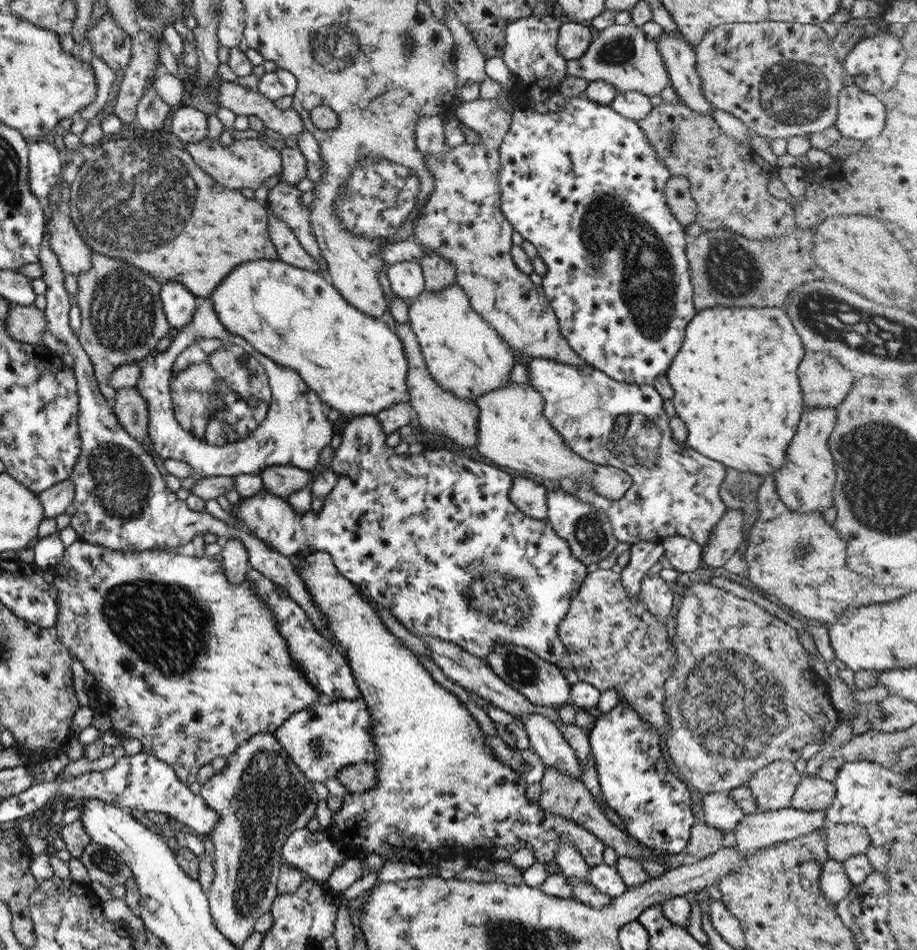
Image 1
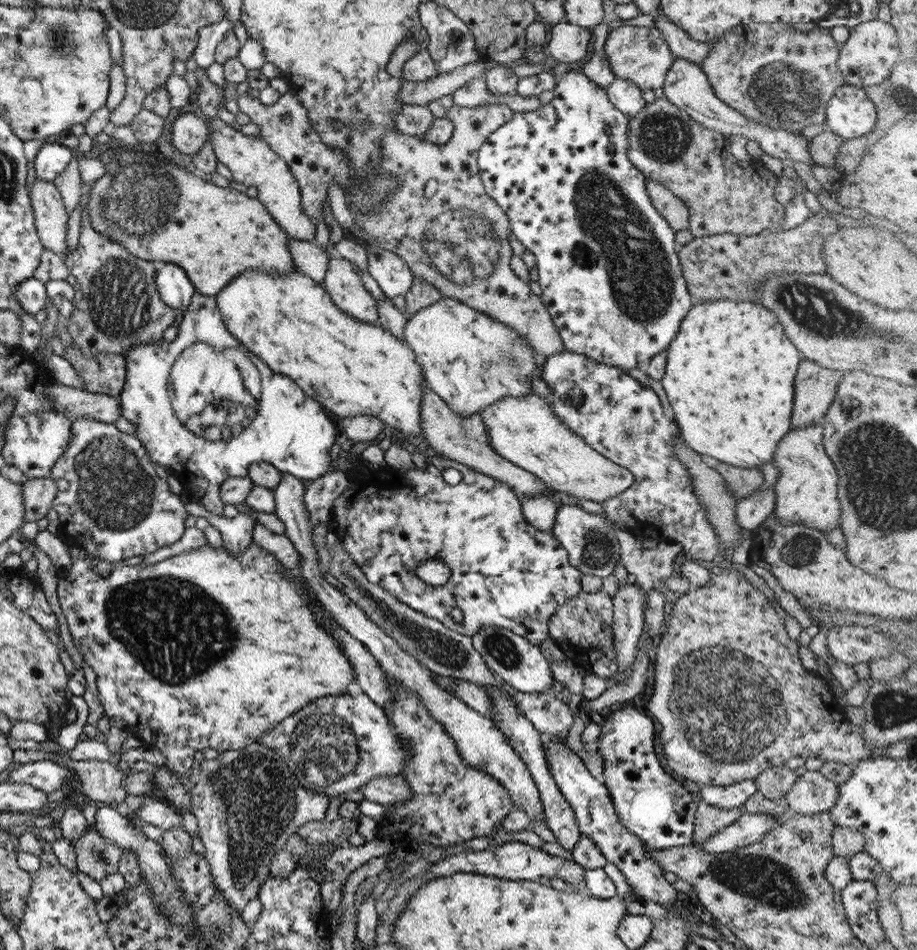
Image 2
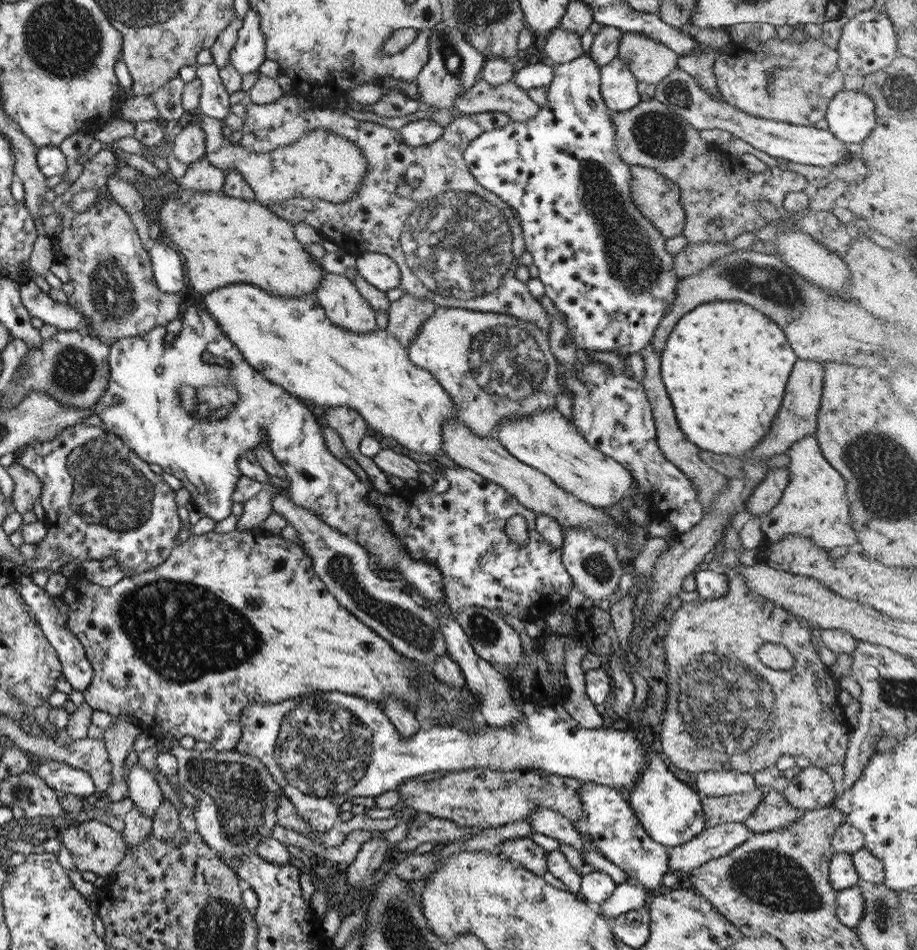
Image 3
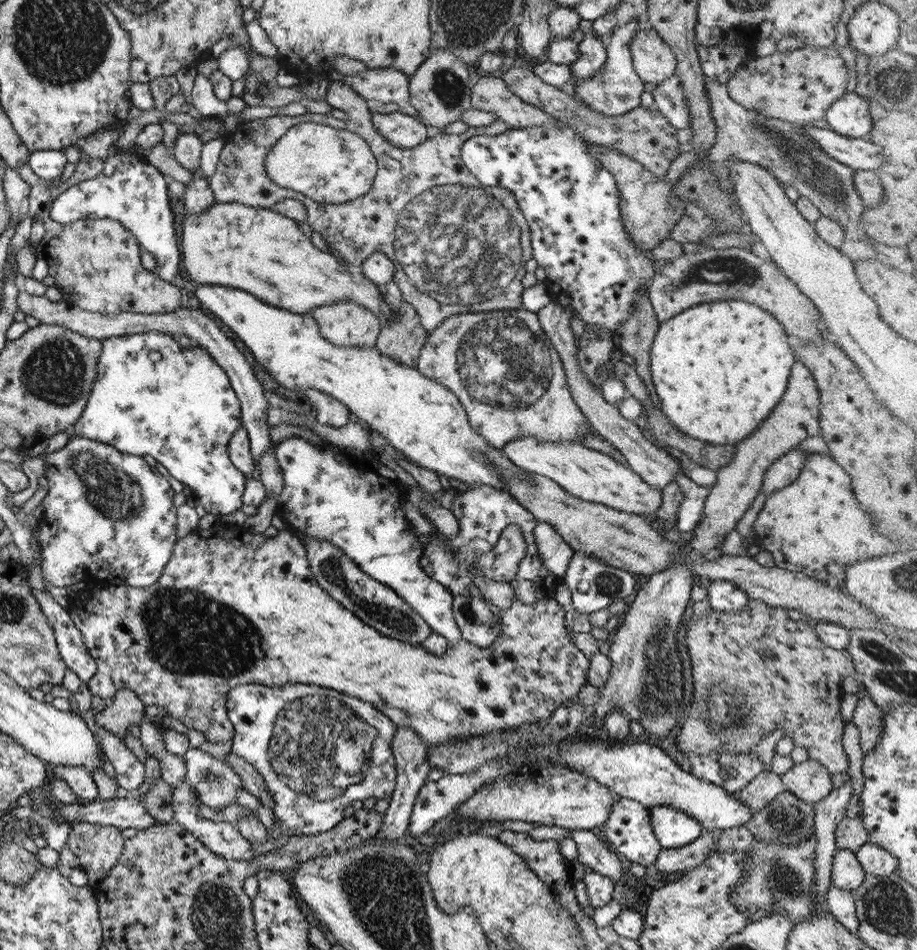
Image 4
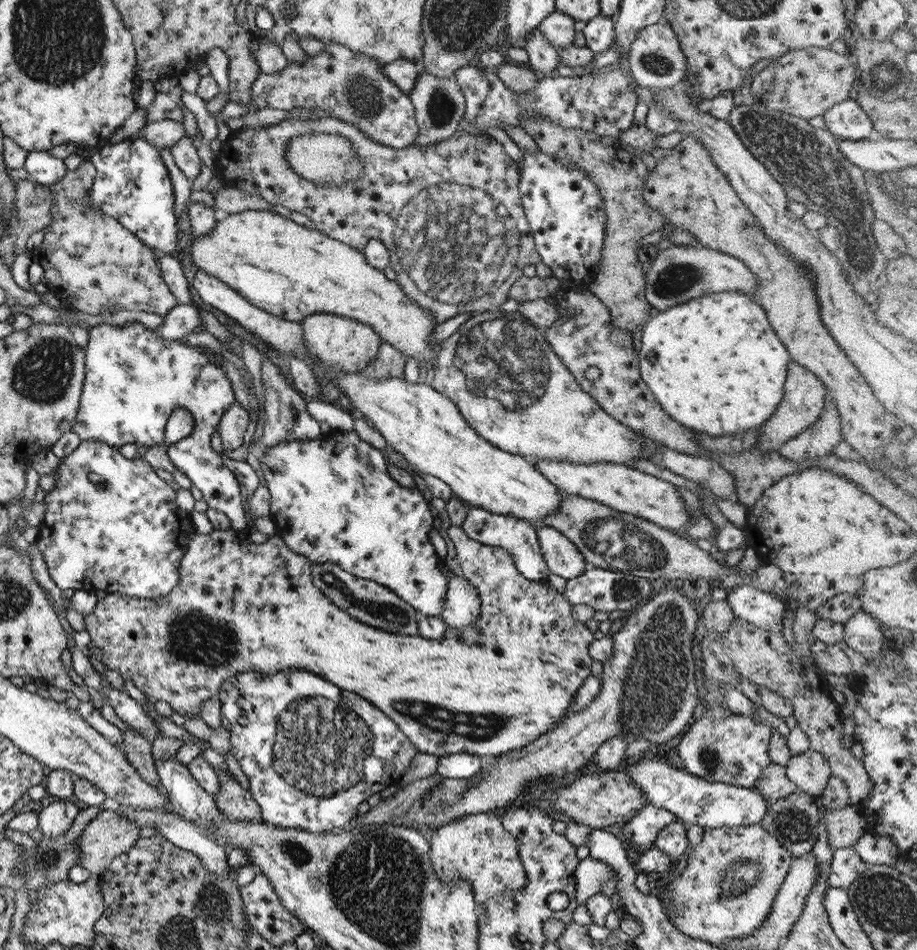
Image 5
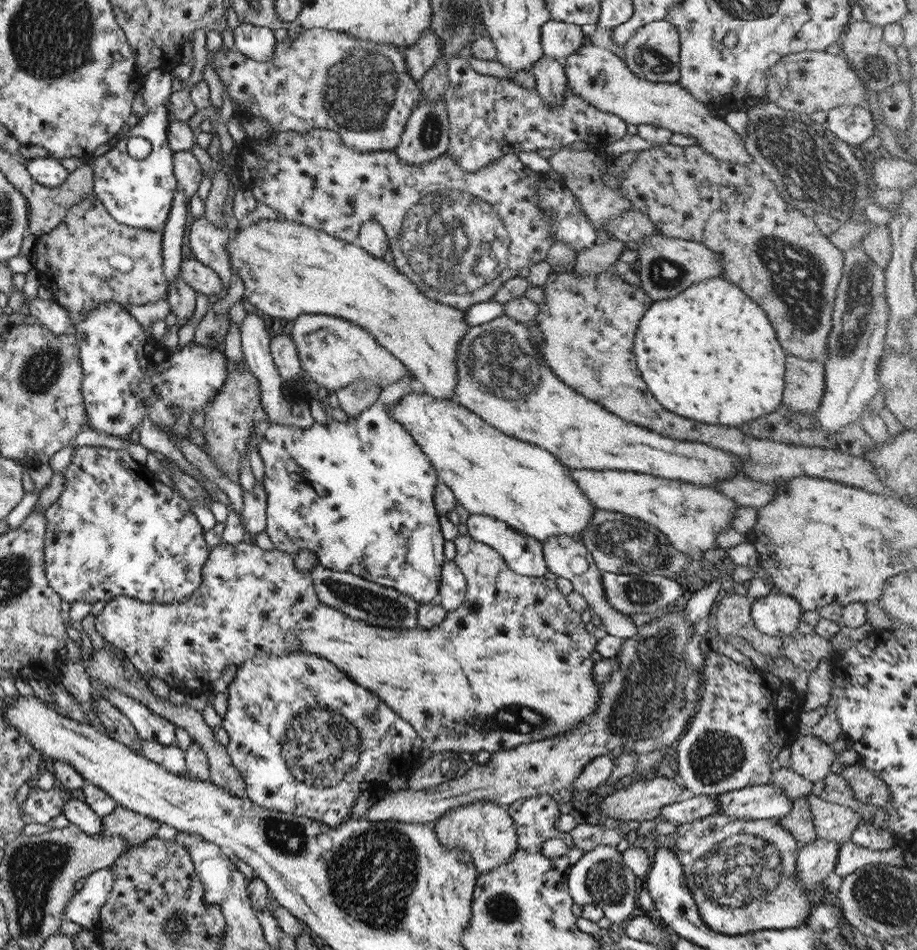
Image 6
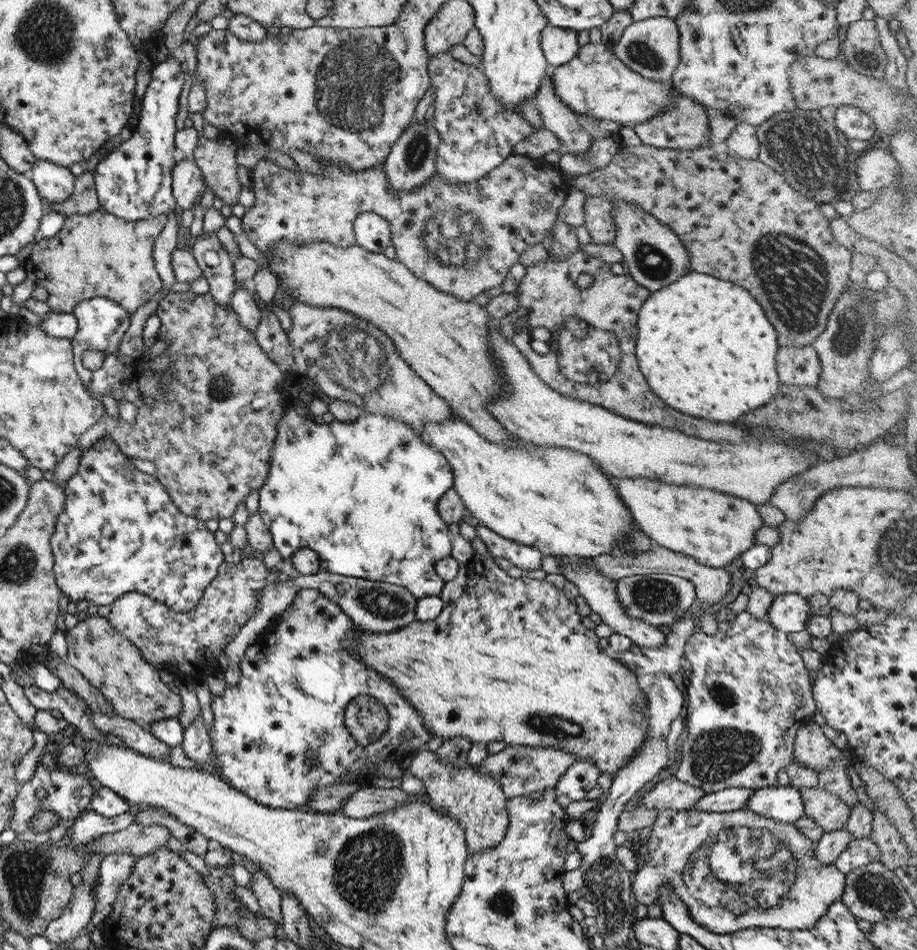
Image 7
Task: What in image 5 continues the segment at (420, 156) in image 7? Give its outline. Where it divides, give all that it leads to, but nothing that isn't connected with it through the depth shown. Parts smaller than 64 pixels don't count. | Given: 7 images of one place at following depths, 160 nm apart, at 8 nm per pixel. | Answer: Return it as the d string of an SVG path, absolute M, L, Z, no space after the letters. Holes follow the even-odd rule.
M422 70L415 80L413 89L407 94L414 108L417 137L413 145L424 147L439 141L449 140L459 130L458 123L463 117L465 100L461 88L457 88L452 76L437 78L431 74L423 74Z

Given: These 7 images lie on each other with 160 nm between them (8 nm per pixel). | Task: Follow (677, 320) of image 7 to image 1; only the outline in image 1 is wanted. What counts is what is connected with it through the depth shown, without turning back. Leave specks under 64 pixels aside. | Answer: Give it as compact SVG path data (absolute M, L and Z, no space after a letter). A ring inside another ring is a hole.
M713 306L696 311L665 374L673 391L676 416L688 432L686 444L695 452L739 472L762 476L781 468L803 408L795 370L804 351L791 319L781 307Z

